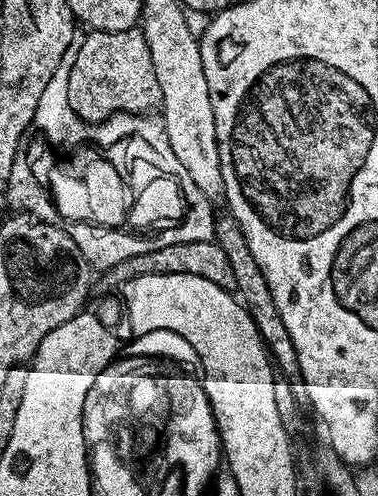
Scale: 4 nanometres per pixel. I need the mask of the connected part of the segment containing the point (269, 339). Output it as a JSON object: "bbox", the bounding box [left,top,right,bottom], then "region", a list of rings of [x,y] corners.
{"bbox":[214,214,307,401],"region":[[[223,214],[216,219],[214,241],[225,250],[226,257],[233,269],[237,281],[235,292],[249,318],[257,326],[278,375],[284,376],[293,386],[293,394],[299,401],[306,401],[307,391],[301,374],[301,366],[297,362],[297,346],[293,346],[293,338],[289,338],[289,330],[285,330],[285,322],[281,322],[281,314],[277,314],[277,306],[273,302],[273,294],[269,294],[269,282],[265,282],[265,274],[261,274],[261,266],[253,258],[253,250],[249,250],[249,242],[245,242],[245,234],[241,234],[241,226],[229,214]]]}

